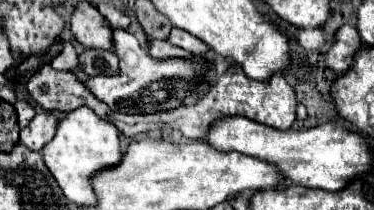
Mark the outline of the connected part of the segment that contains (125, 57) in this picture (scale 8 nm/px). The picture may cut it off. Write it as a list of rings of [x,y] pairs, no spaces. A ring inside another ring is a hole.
[[[113,30],[113,50],[119,56],[119,72],[113,76],[95,76],[85,80],[85,86],[101,98],[113,112],[123,114],[149,114],[149,112],[165,112],[179,108],[189,100],[189,86],[193,86],[193,78],[201,74],[201,66],[209,66],[209,58],[193,56],[193,58],[167,58],[165,62],[157,62],[157,58],[149,56],[143,50],[133,34],[127,30]]]

